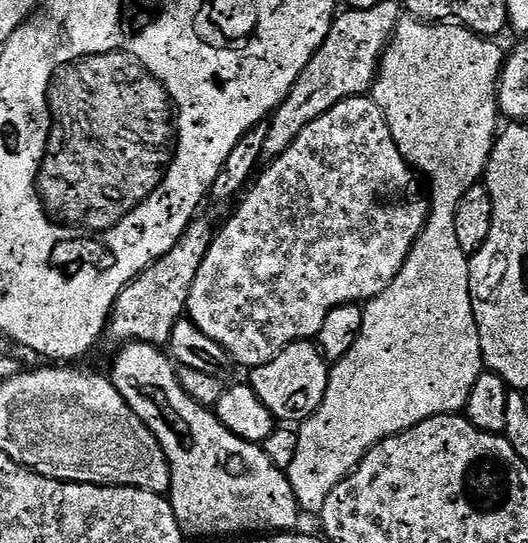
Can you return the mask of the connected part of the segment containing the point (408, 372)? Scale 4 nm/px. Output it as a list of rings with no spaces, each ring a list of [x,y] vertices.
[[[402,18],[397,23],[397,29],[393,31],[393,37],[385,45],[385,52],[381,55],[381,65],[377,68],[377,78],[373,82],[371,89],[371,99],[377,103],[379,110],[383,110],[383,118],[387,118],[387,126],[391,130],[391,138],[395,138],[395,146],[399,154],[403,154],[410,169],[422,172],[429,179],[429,200],[433,203],[433,209],[423,220],[423,227],[417,233],[417,240],[413,243],[413,249],[407,254],[399,274],[387,286],[383,294],[379,294],[374,300],[368,301],[363,308],[363,330],[359,330],[359,338],[355,338],[355,346],[341,360],[336,361],[329,369],[329,385],[327,394],[319,406],[319,410],[310,420],[304,421],[300,425],[298,436],[298,450],[294,461],[287,471],[289,484],[293,488],[293,493],[297,495],[298,505],[305,508],[306,513],[320,513],[323,502],[327,502],[327,494],[339,486],[341,480],[345,479],[361,459],[369,453],[379,442],[383,442],[392,436],[398,436],[400,432],[406,432],[408,428],[414,428],[417,424],[427,422],[436,416],[452,416],[460,413],[465,407],[467,398],[471,394],[471,386],[480,378],[483,371],[483,361],[481,358],[481,347],[479,346],[479,330],[475,326],[475,314],[471,306],[471,290],[469,289],[469,262],[470,257],[463,254],[459,247],[459,238],[455,238],[455,210],[467,194],[467,190],[478,183],[485,175],[485,165],[489,162],[489,155],[493,153],[495,137],[498,135],[497,116],[499,109],[497,106],[497,85],[501,79],[501,69],[505,67],[507,59],[506,53],[501,53],[498,41],[493,38],[478,36],[470,28],[462,28],[461,25],[452,22],[426,22],[416,18]]]

